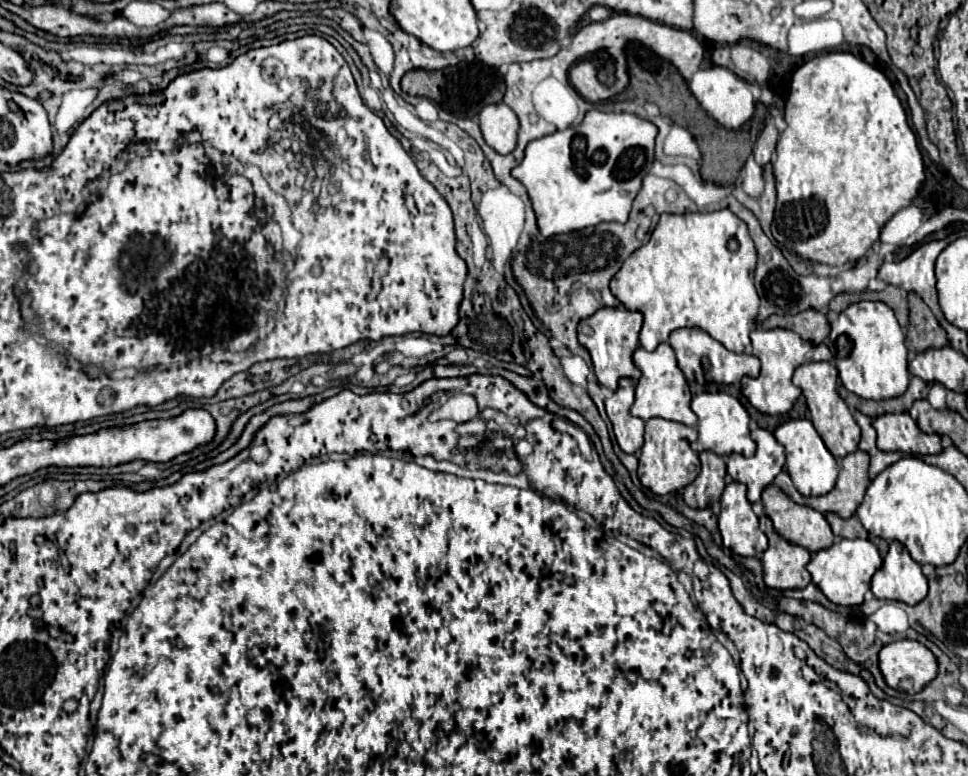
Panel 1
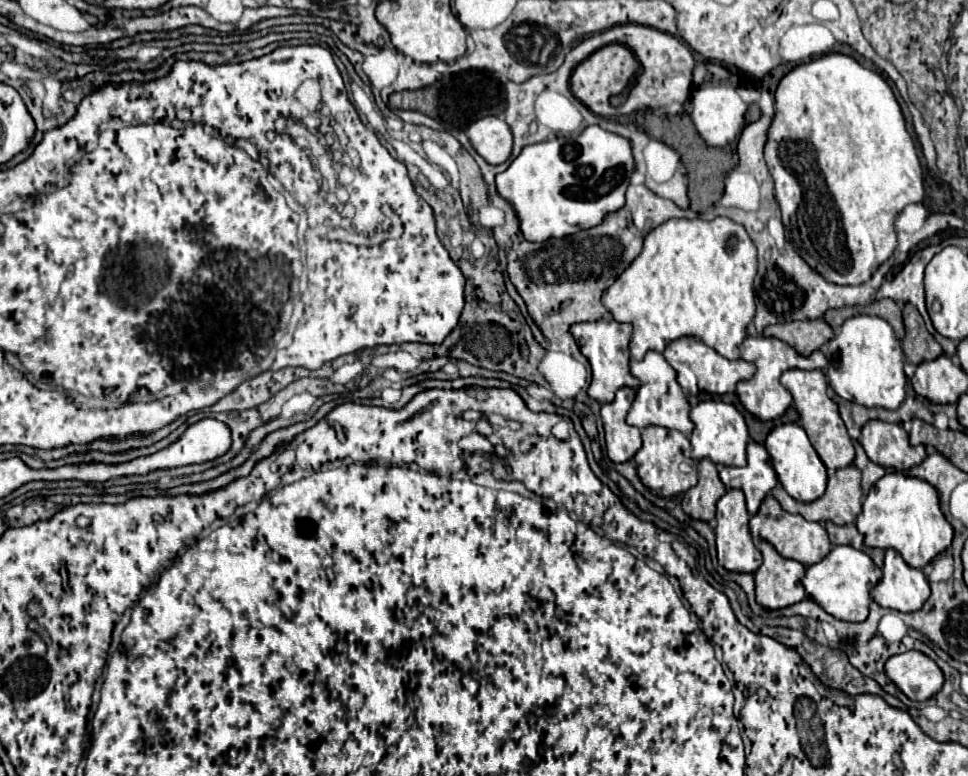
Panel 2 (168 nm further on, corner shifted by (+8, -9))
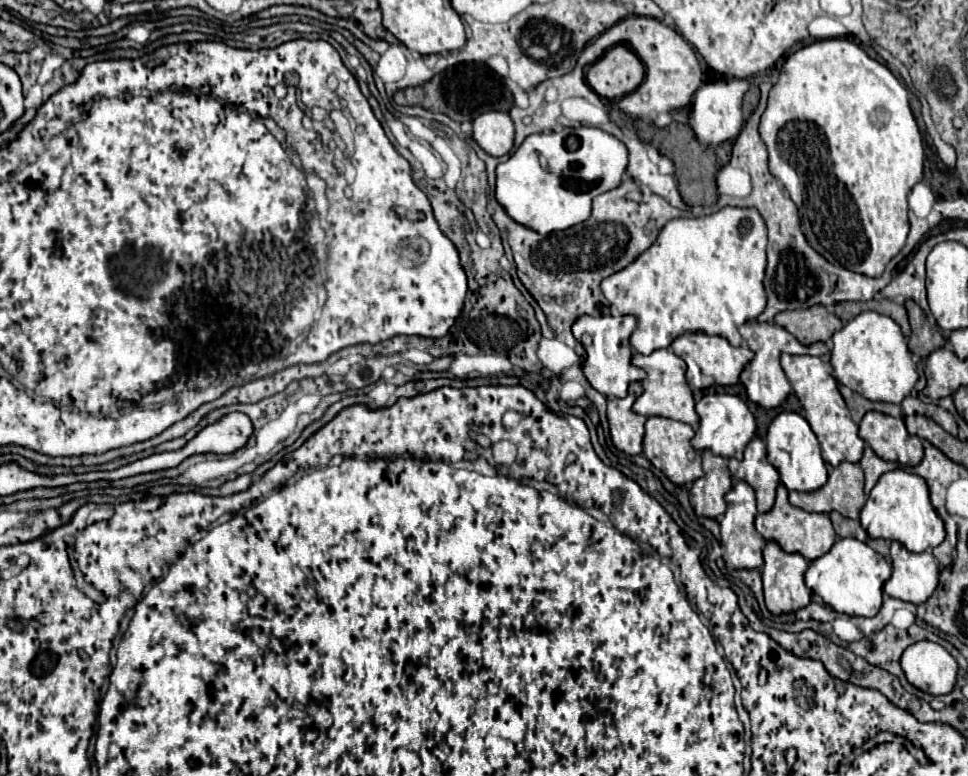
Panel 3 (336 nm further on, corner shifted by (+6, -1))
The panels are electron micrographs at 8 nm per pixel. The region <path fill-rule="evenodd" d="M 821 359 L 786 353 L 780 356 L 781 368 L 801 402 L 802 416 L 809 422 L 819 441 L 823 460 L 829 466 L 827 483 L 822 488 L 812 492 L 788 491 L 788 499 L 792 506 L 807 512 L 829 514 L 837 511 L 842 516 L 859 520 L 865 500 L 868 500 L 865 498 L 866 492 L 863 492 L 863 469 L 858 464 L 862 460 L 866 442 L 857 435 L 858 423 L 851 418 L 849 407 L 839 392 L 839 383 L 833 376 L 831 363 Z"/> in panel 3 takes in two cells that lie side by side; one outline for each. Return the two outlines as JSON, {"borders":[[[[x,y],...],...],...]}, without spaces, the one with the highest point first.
{"borders":[[[[784,353],[780,356],[780,363],[789,379],[792,391],[801,402],[802,416],[807,419],[819,441],[826,465],[832,468],[839,466],[842,462],[859,463],[862,460],[866,442],[857,435],[858,423],[851,418],[849,407],[839,392],[839,383],[833,376],[831,363],[821,359],[811,355]]],[[[842,462],[837,467],[829,468],[827,483],[822,488],[812,492],[788,491],[788,499],[792,506],[807,512],[831,513],[840,512],[842,516],[851,519],[860,519],[860,513],[865,506],[865,493],[863,492],[863,469],[859,464]]]]}

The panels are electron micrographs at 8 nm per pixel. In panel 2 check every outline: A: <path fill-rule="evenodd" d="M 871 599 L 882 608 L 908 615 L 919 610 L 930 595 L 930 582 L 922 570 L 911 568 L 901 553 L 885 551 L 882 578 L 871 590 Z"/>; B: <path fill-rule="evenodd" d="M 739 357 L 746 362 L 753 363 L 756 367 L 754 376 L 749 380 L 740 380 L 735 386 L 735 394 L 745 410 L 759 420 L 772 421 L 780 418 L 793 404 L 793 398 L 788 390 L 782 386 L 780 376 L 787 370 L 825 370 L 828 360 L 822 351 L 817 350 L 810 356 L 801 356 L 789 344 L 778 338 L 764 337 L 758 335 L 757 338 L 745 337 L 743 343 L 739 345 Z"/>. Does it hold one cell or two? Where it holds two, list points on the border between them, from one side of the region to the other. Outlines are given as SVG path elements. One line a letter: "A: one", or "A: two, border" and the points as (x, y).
A: one
B: one

